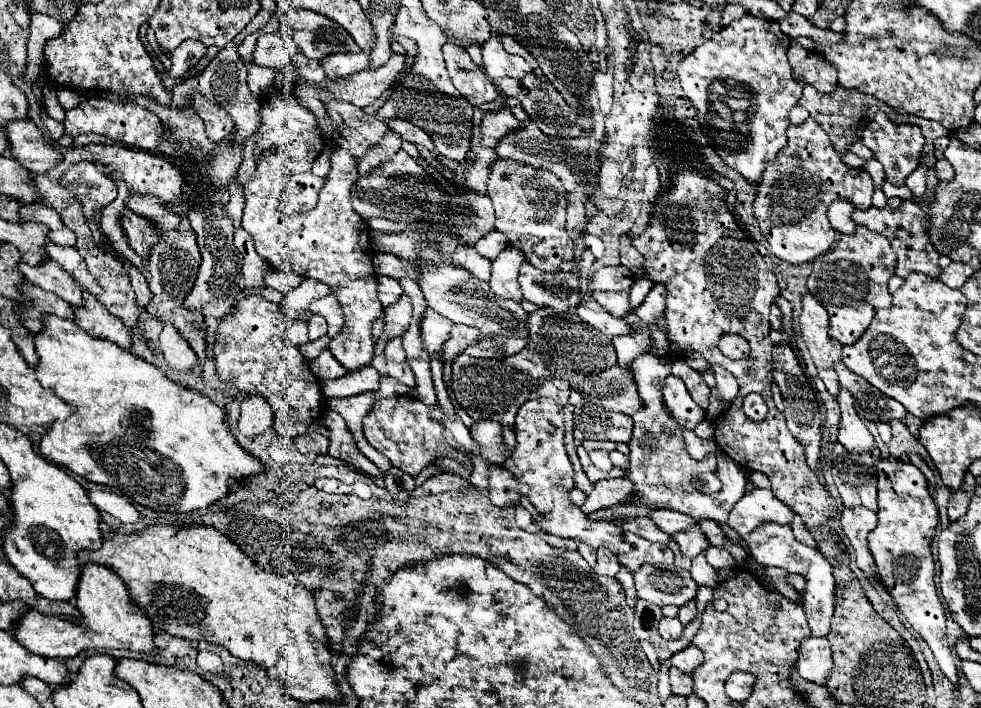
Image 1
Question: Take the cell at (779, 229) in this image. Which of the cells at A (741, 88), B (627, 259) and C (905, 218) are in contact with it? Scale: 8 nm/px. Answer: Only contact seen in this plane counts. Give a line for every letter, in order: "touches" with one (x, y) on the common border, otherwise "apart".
A: touches (773, 159)
B: apart
C: touches (863, 210)

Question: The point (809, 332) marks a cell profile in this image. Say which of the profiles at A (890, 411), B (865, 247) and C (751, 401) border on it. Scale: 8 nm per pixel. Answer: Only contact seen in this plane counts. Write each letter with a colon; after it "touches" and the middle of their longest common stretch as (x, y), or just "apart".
A: touches (835, 372)
B: touches (828, 318)
C: apart

